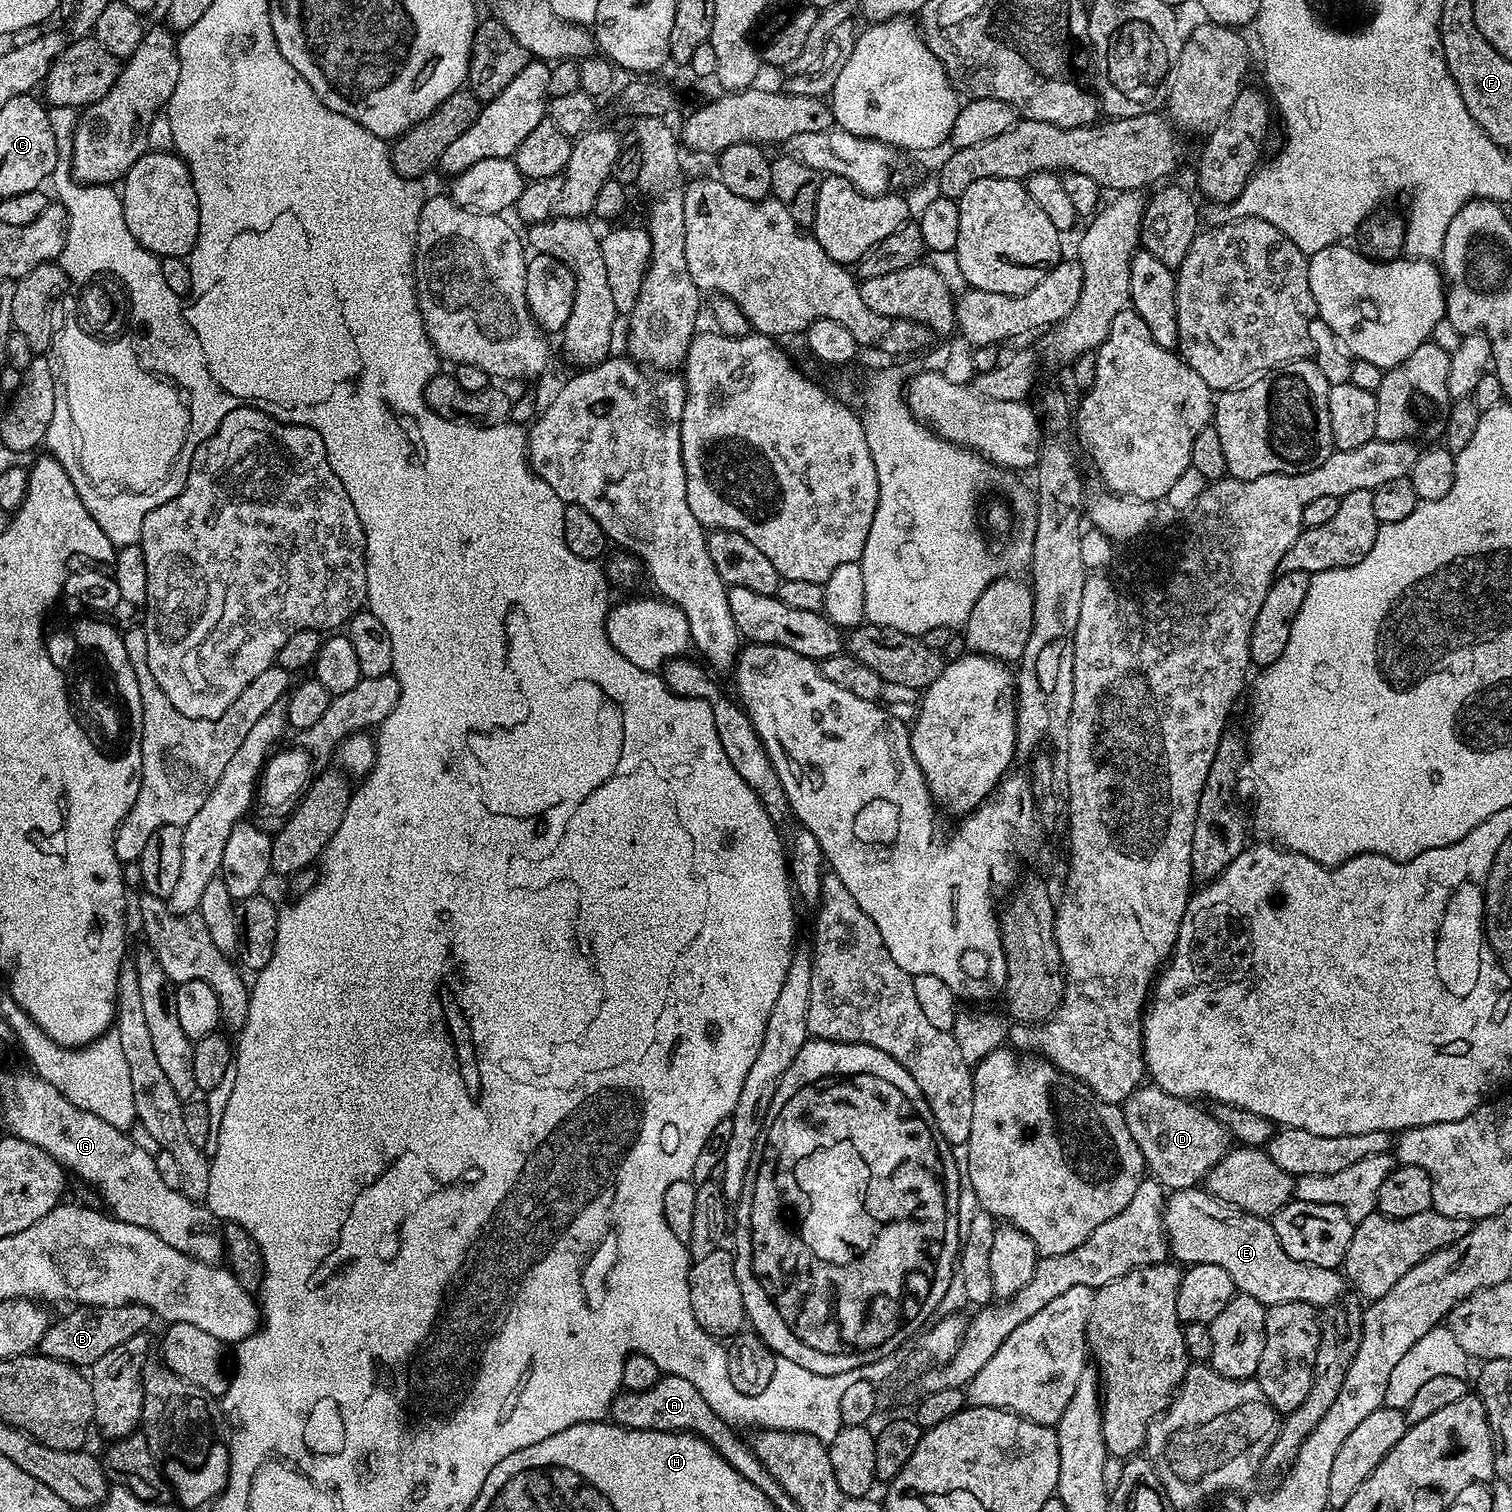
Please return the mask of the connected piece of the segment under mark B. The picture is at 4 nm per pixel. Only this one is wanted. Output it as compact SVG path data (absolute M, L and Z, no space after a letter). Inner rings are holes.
M123 1304L122 1306L76 1306L69 1316L61 1320L53 1319L49 1323L46 1334L42 1334L38 1345L39 1355L49 1356L67 1364L74 1364L77 1368L87 1369L98 1358L102 1358L114 1346L122 1346L129 1338L143 1336L149 1330L154 1313L144 1304Z

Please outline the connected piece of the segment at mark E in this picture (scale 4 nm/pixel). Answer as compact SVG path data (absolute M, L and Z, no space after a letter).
M1203 1187L1178 1188L1165 1199L1164 1234L1168 1238L1168 1251L1173 1261L1184 1266L1193 1264L1222 1266L1222 1270L1226 1270L1226 1274L1230 1274L1237 1293L1254 1298L1262 1305L1306 1302L1320 1310L1345 1295L1346 1280L1337 1269L1314 1266L1290 1258L1290 1254L1286 1254L1286 1250L1282 1250L1282 1246L1278 1242L1278 1234L1274 1234L1271 1223L1265 1217L1250 1216L1232 1204L1223 1204Z

